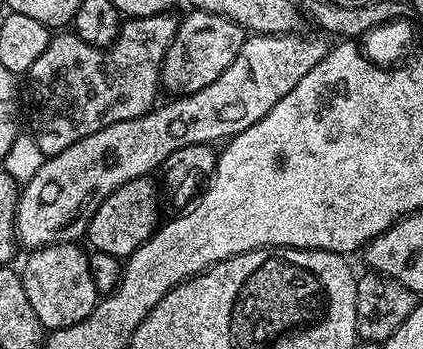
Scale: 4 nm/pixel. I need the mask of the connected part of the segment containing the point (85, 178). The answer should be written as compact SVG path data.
M253 35L246 36L234 61L213 83L194 93L178 96L175 100L178 101L173 101L170 105L158 104L142 117L100 128L94 134L77 140L71 147L48 156L43 167L32 176L31 180L24 182L18 194L16 207L18 242L31 251L62 242L66 238L65 228L72 225L85 207L99 206L119 186L139 177L149 177L152 169L153 172L160 170L167 155L171 155L171 151L179 151L179 147L206 145L205 137L208 137L211 143L218 143L221 140L224 142L234 137L236 133L251 127L259 119L263 119L263 115L267 115L271 107L275 107L275 102L269 99L269 85L253 83Z

